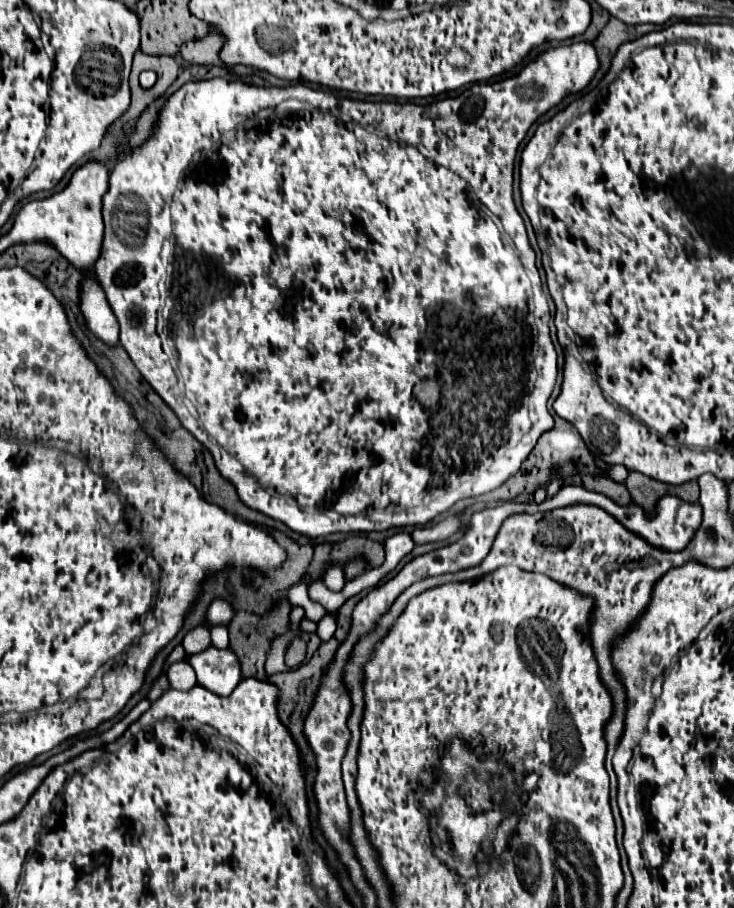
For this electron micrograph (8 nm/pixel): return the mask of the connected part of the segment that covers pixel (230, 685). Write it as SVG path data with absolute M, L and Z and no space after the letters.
M208 646L198 654L186 656L186 662L198 670L198 684L218 696L232 694L242 678L240 660L230 648L220 650L216 646Z

